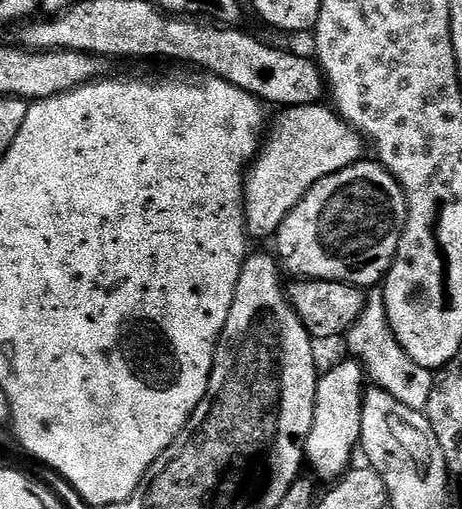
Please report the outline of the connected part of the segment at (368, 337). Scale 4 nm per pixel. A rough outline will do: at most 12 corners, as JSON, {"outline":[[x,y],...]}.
{"outline":[[371,299],[345,335],[378,389],[424,411],[434,373],[408,356]]}

